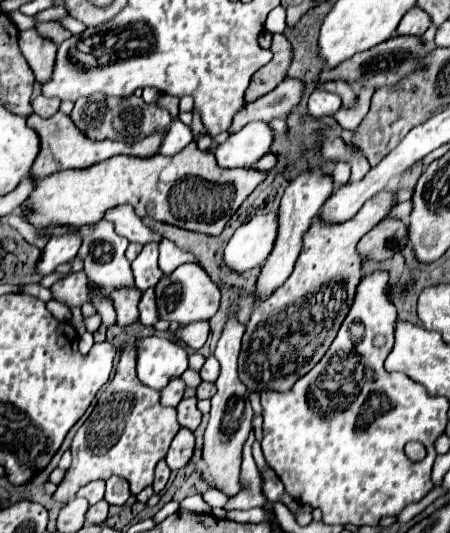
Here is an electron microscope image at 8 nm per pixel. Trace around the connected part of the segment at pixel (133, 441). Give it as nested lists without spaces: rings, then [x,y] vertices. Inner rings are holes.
[[[134,345],[122,347],[116,375],[98,399],[86,423],[78,429],[72,441],[72,467],[66,471],[52,497],[60,503],[66,503],[80,487],[86,485],[84,477],[106,481],[112,475],[128,479],[132,483],[132,495],[138,495],[146,485],[152,483],[154,467],[162,457],[166,457],[170,441],[178,429],[180,423],[176,419],[176,407],[162,407],[158,403],[158,391],[148,389],[138,381]]]

